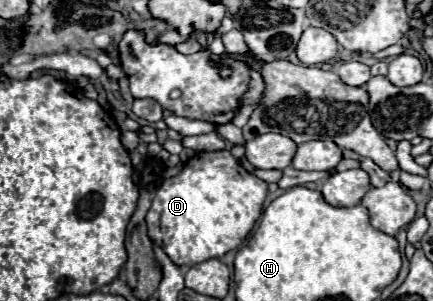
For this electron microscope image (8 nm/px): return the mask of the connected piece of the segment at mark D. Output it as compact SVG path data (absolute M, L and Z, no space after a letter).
M230 151L196 153L184 169L170 179L164 179L160 189L152 199L152 207L146 215L148 235L152 241L170 257L176 267L192 267L208 259L220 259L228 251L238 249L248 233L254 229L258 217L262 215L264 199L268 195L268 185L256 175L248 173Z

